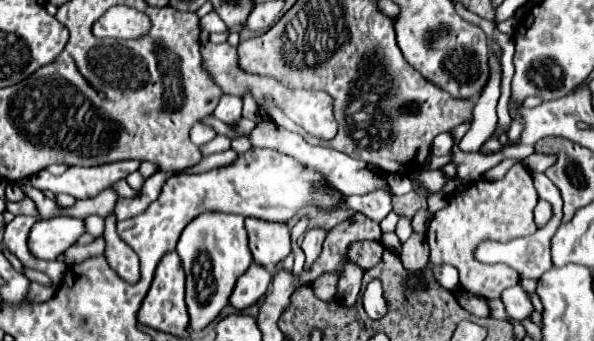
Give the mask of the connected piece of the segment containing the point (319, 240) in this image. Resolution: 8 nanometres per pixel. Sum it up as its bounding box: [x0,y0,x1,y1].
[301,228,327,270]

